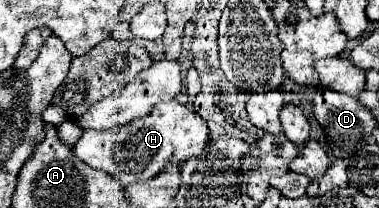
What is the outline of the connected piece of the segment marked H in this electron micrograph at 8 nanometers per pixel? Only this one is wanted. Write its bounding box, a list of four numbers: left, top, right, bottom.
[75,100,209,186]

